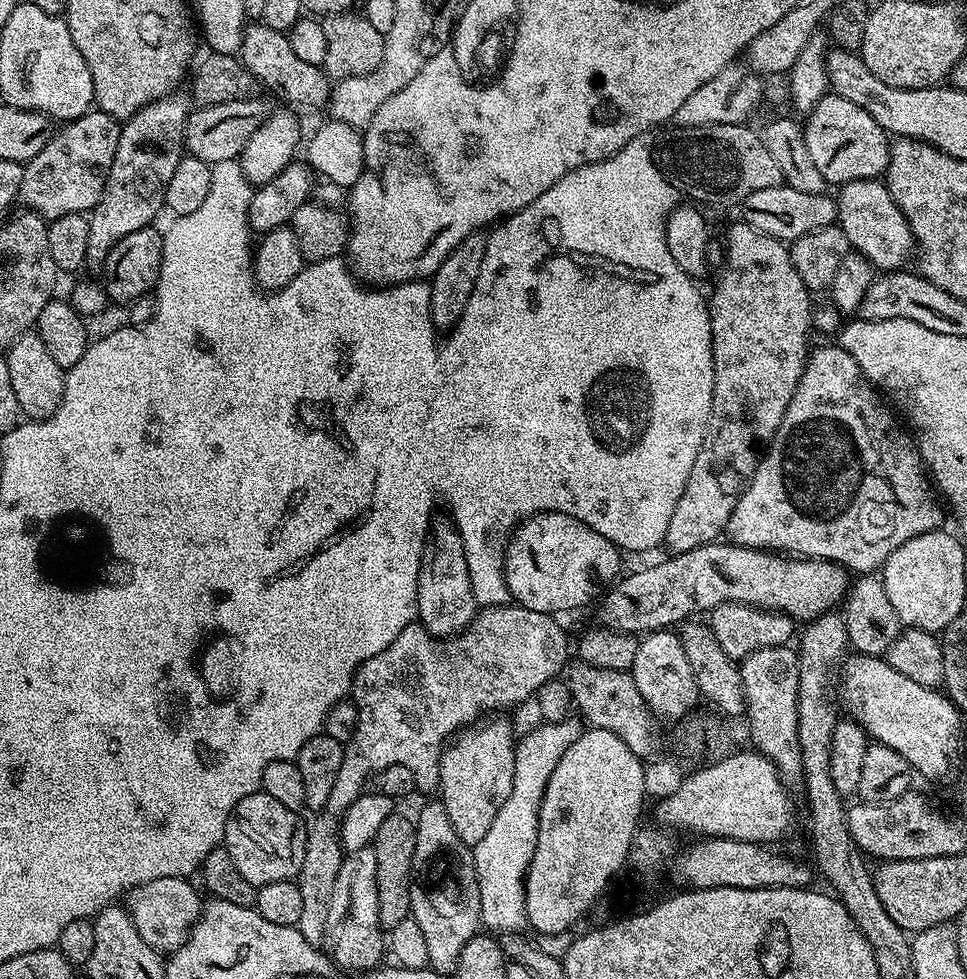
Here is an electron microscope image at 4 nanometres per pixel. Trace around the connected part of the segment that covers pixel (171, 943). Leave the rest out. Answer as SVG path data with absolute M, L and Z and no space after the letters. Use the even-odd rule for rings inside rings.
M183 876L154 878L127 893L126 907L132 925L138 930L142 942L146 942L161 954L171 954L181 948L188 940L192 927L200 919L202 899L200 900L192 882Z

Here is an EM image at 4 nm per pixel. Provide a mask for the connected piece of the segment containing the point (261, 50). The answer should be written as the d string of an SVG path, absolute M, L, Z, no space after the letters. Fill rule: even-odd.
M252 22L245 27L244 37L238 53L247 75L261 80L268 88L273 88L280 96L285 96L290 103L305 100L308 104L327 105L330 100L330 80L323 67L310 62L302 62L298 54L290 47L287 35L263 22Z

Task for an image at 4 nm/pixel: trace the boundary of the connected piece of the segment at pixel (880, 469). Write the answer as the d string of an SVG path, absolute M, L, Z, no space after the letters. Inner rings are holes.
M839 346L820 348L817 352L815 349L808 357L808 365L804 367L802 378L790 398L790 406L786 406L786 414L782 414L782 422L778 426L778 430L772 435L771 440L767 441L766 447L759 457L756 473L738 498L738 502L734 506L734 514L730 514L730 522L726 529L727 539L731 543L739 544L741 548L779 550L784 554L799 554L804 558L831 560L833 564L843 566L849 573L872 574L883 569L890 554L894 550L898 550L898 546L902 546L902 542L910 542L910 538L914 538L918 534L937 531L941 527L941 501L938 499L937 493L930 487L930 477L924 465L920 463L920 454L916 450L913 437L907 431L904 433L896 425L891 411L893 412L893 409L885 403L881 393L874 385L865 378L858 362L849 352Z

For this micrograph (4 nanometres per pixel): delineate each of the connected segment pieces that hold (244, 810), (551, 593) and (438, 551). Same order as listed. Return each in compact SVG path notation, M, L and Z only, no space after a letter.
M263 790L250 794L246 798L242 798L242 802L238 802L234 806L234 810L228 819L228 825L224 831L223 847L227 848L230 858L234 858L234 866L238 866L238 871L242 873L242 878L246 878L246 882L254 885L269 884L270 882L282 882L283 880L296 880L302 870L302 858L306 858L306 842L308 841L308 830L305 821L300 821L301 817L294 810L290 810L286 806L282 806L282 802L277 802L275 798L270 798L270 794L266 794Z
M538 512L520 521L507 537L504 577L509 597L519 607L535 612L572 612L590 603L596 588L603 589L617 579L620 556L621 549L578 518L561 512Z
M433 519L428 540L424 543L424 553L420 555L418 570L418 590L416 591L416 614L434 638L456 636L471 624L478 605L470 582L470 570L464 553L464 543L460 530L451 519Z

